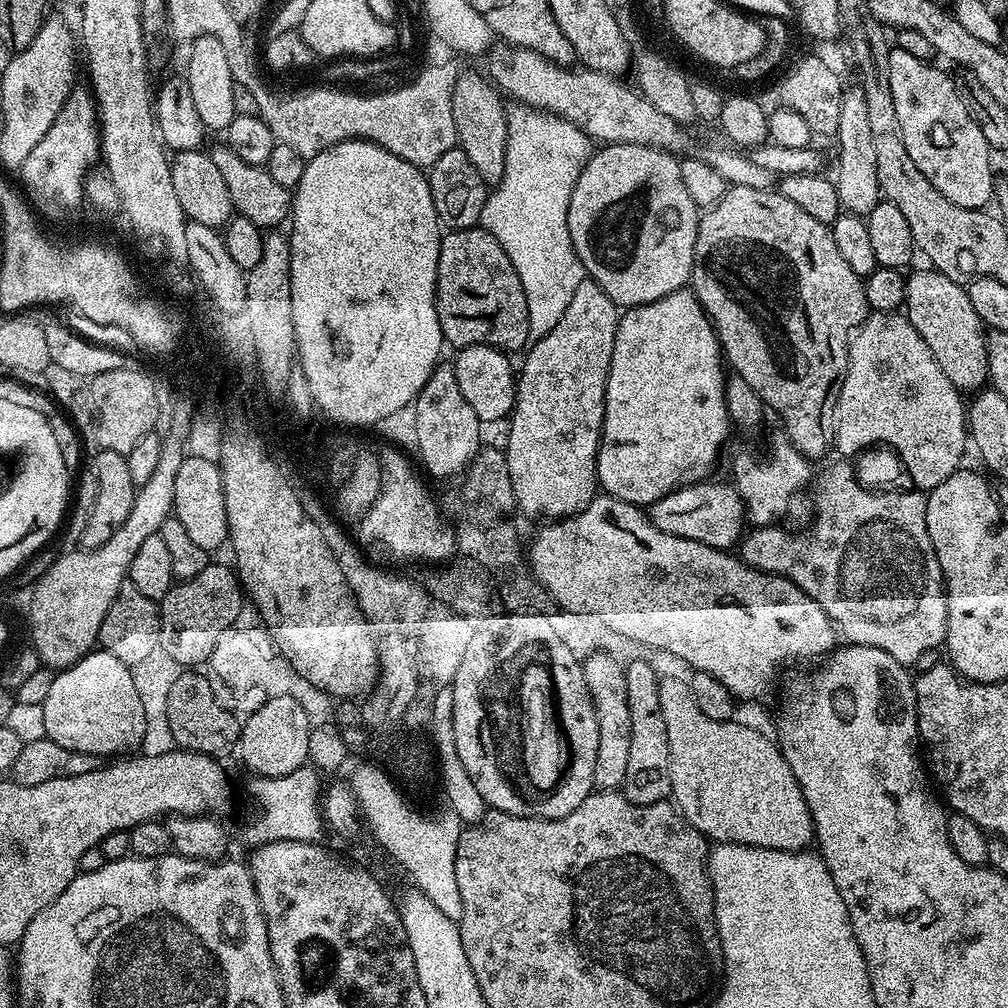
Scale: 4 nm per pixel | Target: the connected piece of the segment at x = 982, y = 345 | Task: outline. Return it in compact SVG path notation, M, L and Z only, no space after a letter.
M924 266L921 272L907 277L903 307L914 330L922 334L922 339L926 346L930 346L934 358L938 358L938 366L942 366L946 378L950 378L950 382L954 382L954 386L959 388L961 393L972 394L988 384L988 337L984 323L980 321L974 311L974 305L970 303L970 294L965 285Z

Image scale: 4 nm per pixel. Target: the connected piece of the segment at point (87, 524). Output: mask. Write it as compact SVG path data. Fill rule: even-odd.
M103 450L93 451L93 456L83 461L82 471L79 473L80 485L74 488L74 503L70 508L70 519L68 524L68 536L73 540L75 547L80 550L97 548L102 546L126 522L126 517L130 515L130 506L134 506L134 498L138 487L137 481L130 478L130 469L126 467L126 455L123 452L105 452Z

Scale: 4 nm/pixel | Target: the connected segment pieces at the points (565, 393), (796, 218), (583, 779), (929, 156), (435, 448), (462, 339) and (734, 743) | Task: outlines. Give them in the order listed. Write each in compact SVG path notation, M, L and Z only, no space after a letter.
M585 278L574 290L566 314L558 318L558 326L527 349L524 365L519 365L516 382L516 406L512 409L508 428L506 453L513 484L515 507L528 516L548 516L549 521L573 516L598 495L596 455L604 434L604 403L606 382L610 374L610 358L614 354L614 334L618 330L621 313L618 305L591 278Z
M731 186L724 193L724 197L700 217L700 225L696 231L690 288L695 292L698 303L704 307L704 313L712 321L712 328L720 340L723 359L727 361L735 375L746 378L746 383L752 387L754 394L758 394L758 398L762 398L771 411L773 408L780 415L780 420L784 423L783 435L787 436L791 444L806 457L817 458L816 456L826 455L828 451L831 453L836 429L836 403L840 393L837 385L848 368L848 345L856 329L870 315L864 293L864 280L858 274L854 274L854 270L850 270L849 264L842 259L838 245L834 243L831 227L818 222L818 218L810 218L806 210L794 206L794 202L790 202L790 198L786 198L778 190L754 190L750 186Z
M505 611L504 616L493 614L481 621L475 629L470 646L453 674L450 686L454 690L454 746L458 746L458 758L462 758L462 766L466 766L466 774L474 781L478 794L482 794L485 805L491 811L505 812L515 816L533 816L543 820L566 818L594 790L594 758L598 758L598 722L596 709L592 706L592 698L588 694L588 684L584 680L582 660L570 652L569 647L557 637L551 619L547 615L532 611Z
M893 47L890 51L890 94L894 98L894 114L898 114L898 130L902 134L902 142L906 146L906 154L910 154L914 166L918 166L918 170L922 170L922 174L926 174L926 178L930 178L930 186L934 186L934 190L938 190L938 194L942 194L942 198L947 198L948 201L954 202L954 206L959 208L987 209L993 203L996 191L997 177L995 175L992 176L994 153L986 142L986 134L982 134L978 122L974 122L970 110L962 102L962 98L956 89L955 79L951 75L948 77L942 69L935 68L934 65L935 63L922 58L914 58L914 54L906 54L906 50L901 48Z
M441 362L430 374L426 386L416 395L414 405L418 422L418 446L416 452L420 456L419 463L424 463L423 471L432 476L458 477L467 469L472 460L482 449L480 428L482 421L478 414L466 402L462 390L458 390L458 378L454 378L451 363Z
M477 226L448 230L441 235L436 313L445 341L456 350L485 344L515 354L529 343L526 294L510 258L506 258L506 250L498 246L494 234Z
M661 679L660 693L666 718L666 738L670 742L671 799L683 816L705 838L716 844L745 844L787 852L805 851L814 840L812 815L798 786L798 778L794 778L794 770L790 770L780 752L779 743L748 724L736 724L735 719L715 721L706 718L698 708L698 702L694 702L692 685L687 679Z

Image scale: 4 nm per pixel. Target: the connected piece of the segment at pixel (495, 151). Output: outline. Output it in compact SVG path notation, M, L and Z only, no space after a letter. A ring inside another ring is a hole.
M472 72L469 76L461 75L452 88L452 126L458 147L464 151L470 166L478 170L478 174L489 186L499 184L504 171L506 170L506 142L508 141L508 112L504 108L505 101L491 79L479 76Z

